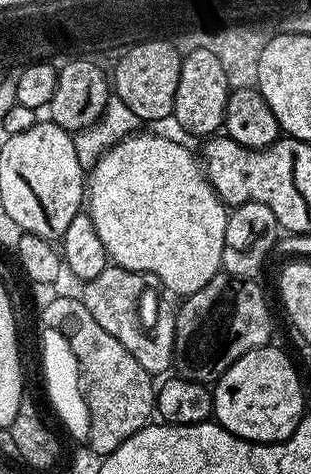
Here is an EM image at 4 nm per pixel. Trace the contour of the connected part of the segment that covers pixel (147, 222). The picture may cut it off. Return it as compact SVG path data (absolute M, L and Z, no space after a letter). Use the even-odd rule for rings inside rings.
M140 132L130 134L124 140L119 140L116 144L106 148L105 153L93 165L87 176L87 214L91 222L95 222L99 242L103 242L105 252L114 265L140 274L150 272L167 291L174 292L177 298L184 298L203 290L203 286L207 286L207 282L211 282L211 278L215 278L222 271L223 234L227 234L229 212L217 191L213 189L213 184L209 181L208 176L205 175L202 161L198 157L196 160L189 153L187 145L180 144L177 140L168 140L165 136L156 136L153 132Z

